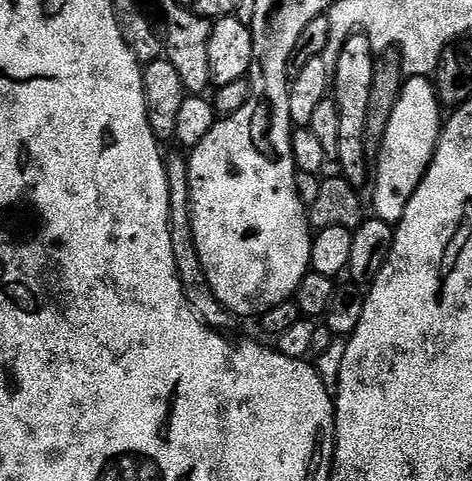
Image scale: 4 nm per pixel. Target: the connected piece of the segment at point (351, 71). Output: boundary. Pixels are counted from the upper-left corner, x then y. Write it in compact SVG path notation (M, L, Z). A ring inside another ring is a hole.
M355 35L346 38L342 49L332 61L332 100L340 113L340 143L336 146L338 152L336 164L339 165L341 176L355 187L367 184L368 169L366 164L366 136L364 123L368 116L368 98L372 91L372 71L374 70L375 54L370 48L370 42L365 36Z

